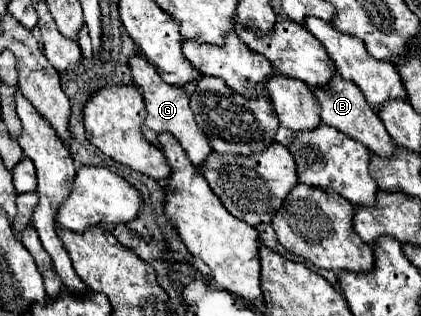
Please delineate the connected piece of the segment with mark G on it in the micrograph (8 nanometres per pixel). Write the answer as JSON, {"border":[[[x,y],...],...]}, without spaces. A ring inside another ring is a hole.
{"border":[[[138,53],[128,59],[128,67],[132,71],[132,81],[140,89],[144,105],[146,105],[146,117],[144,117],[144,125],[142,125],[144,139],[150,141],[152,145],[160,147],[158,133],[168,131],[168,133],[172,133],[180,141],[180,145],[186,151],[186,155],[190,157],[190,161],[194,165],[202,165],[202,161],[212,153],[212,149],[206,143],[206,137],[204,137],[202,129],[196,125],[194,115],[190,111],[190,105],[188,105],[190,95],[194,93],[194,87],[192,85],[178,87],[178,85],[170,85],[170,83],[162,81],[162,77],[156,73],[156,69],[142,55],[138,55]]]}

